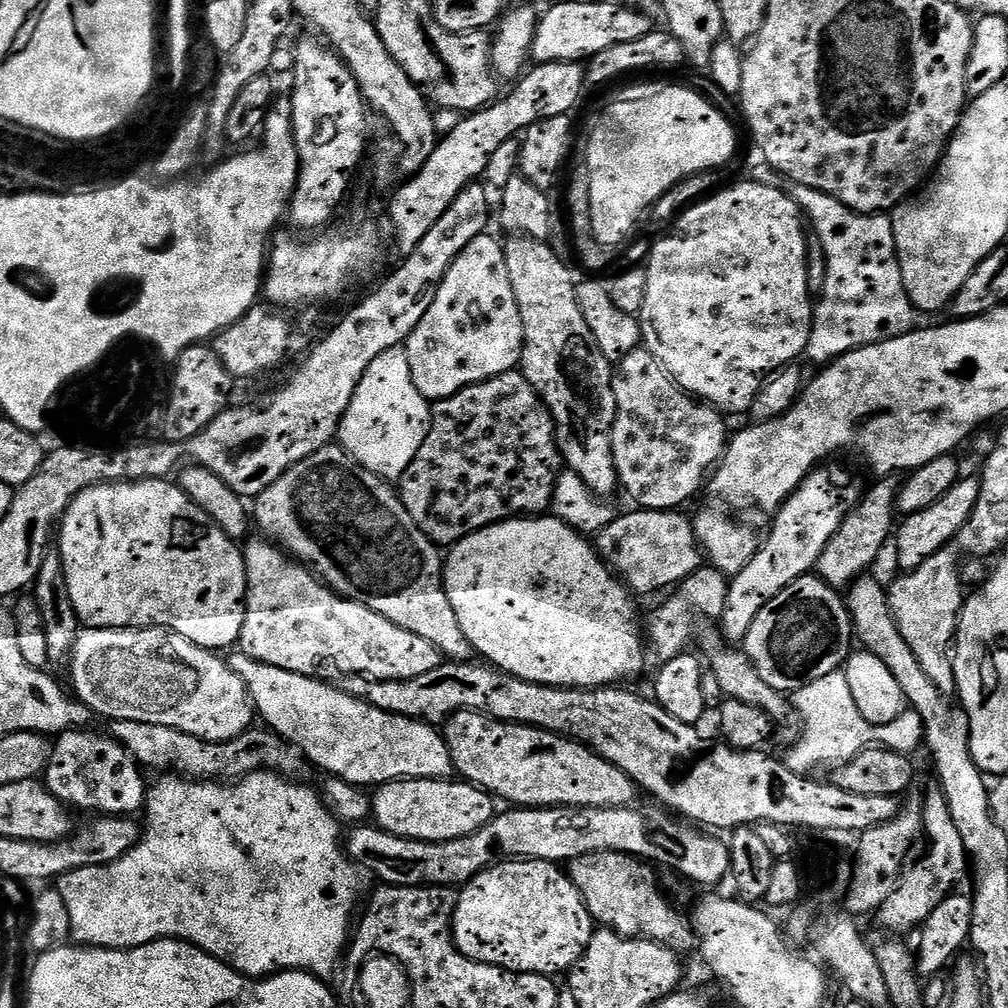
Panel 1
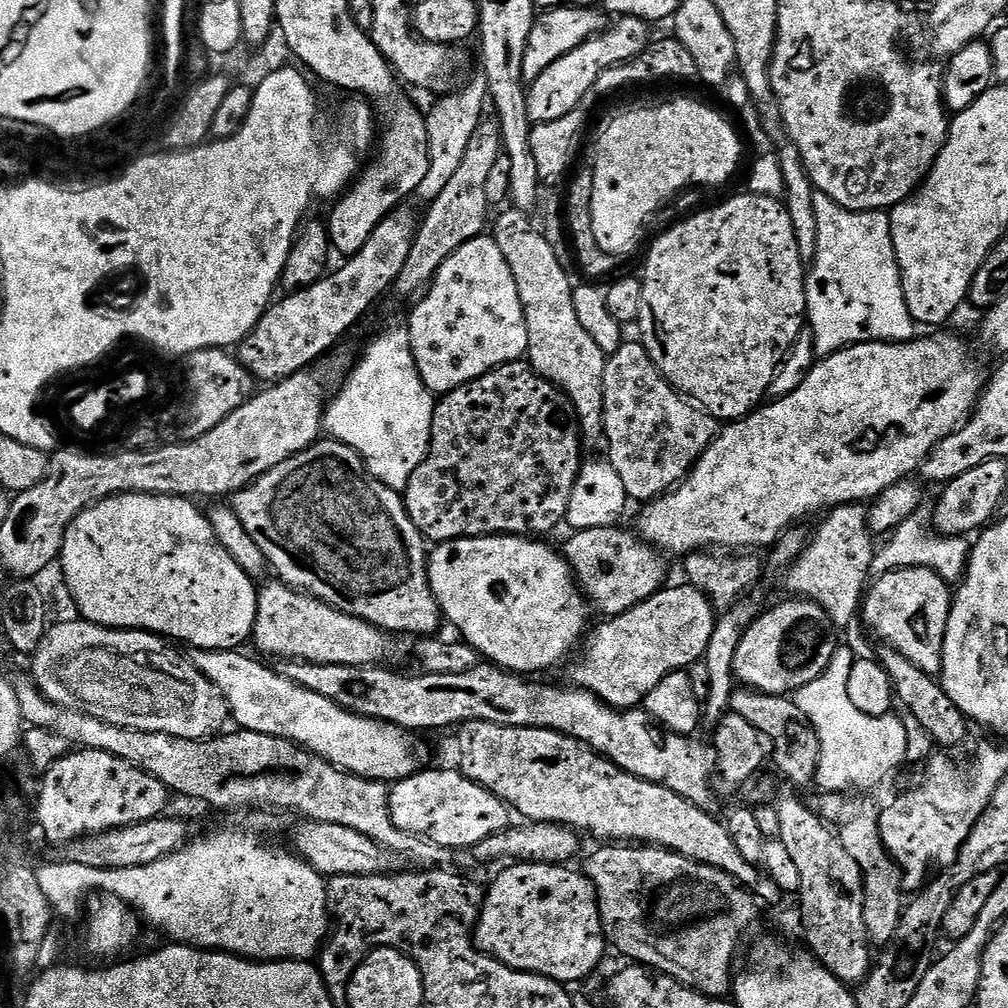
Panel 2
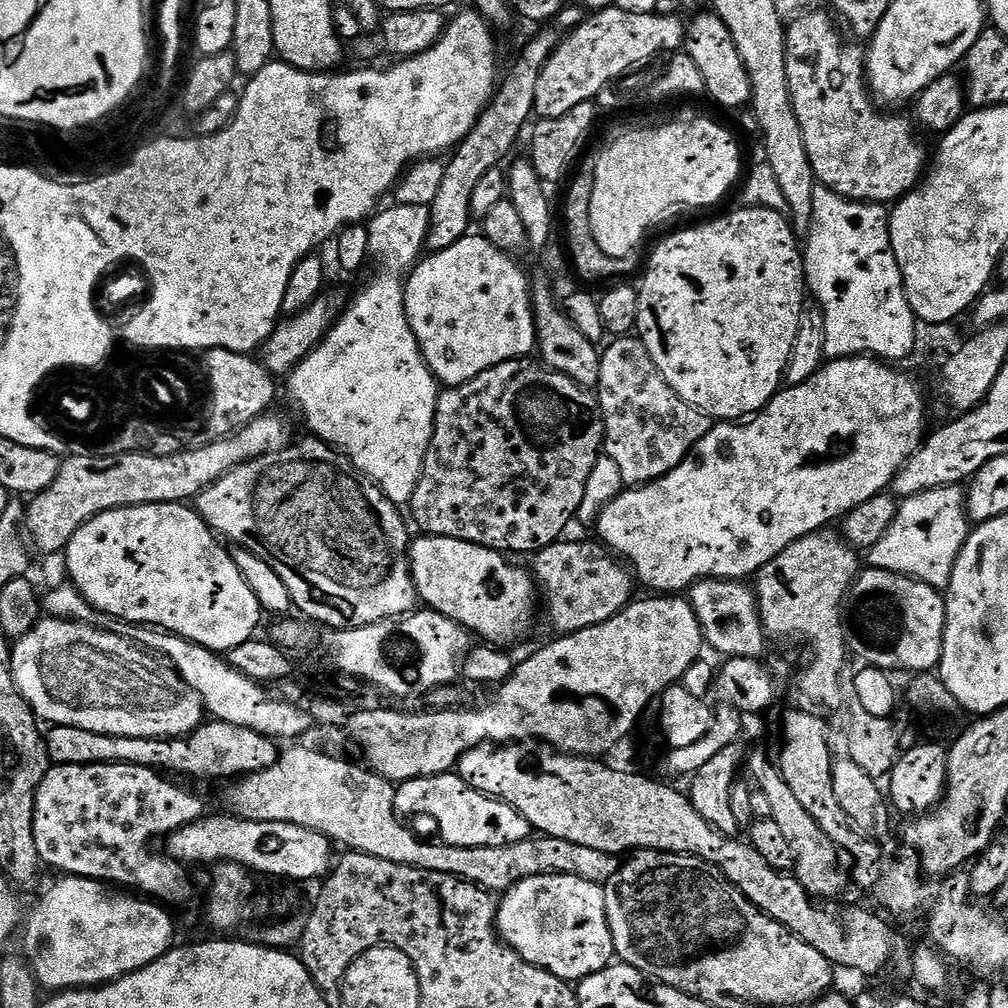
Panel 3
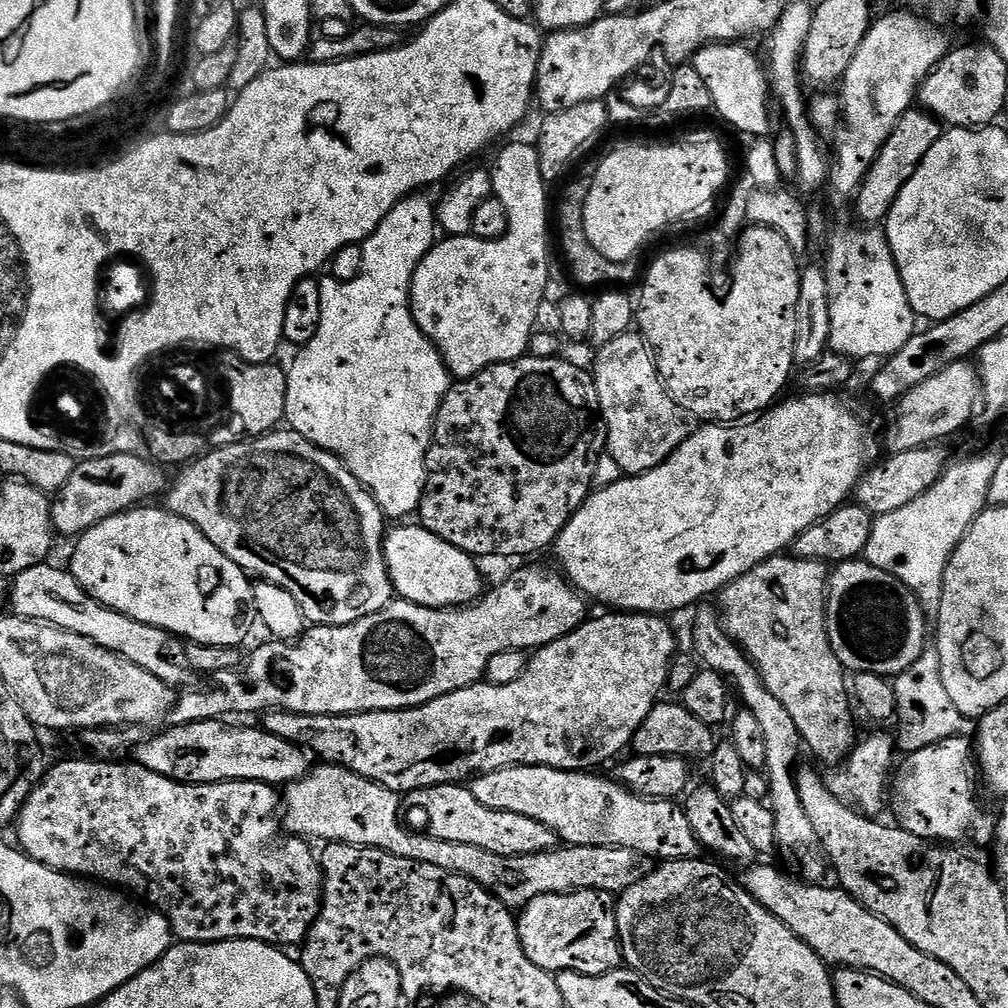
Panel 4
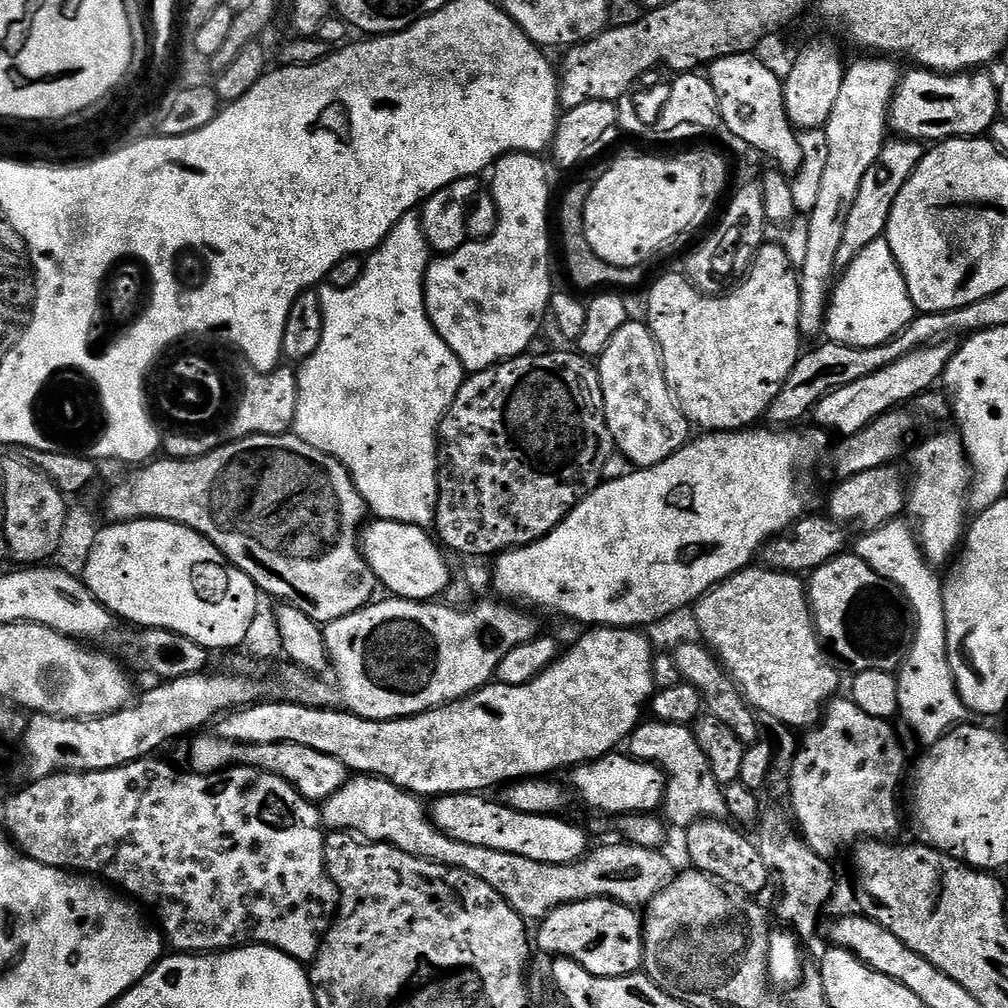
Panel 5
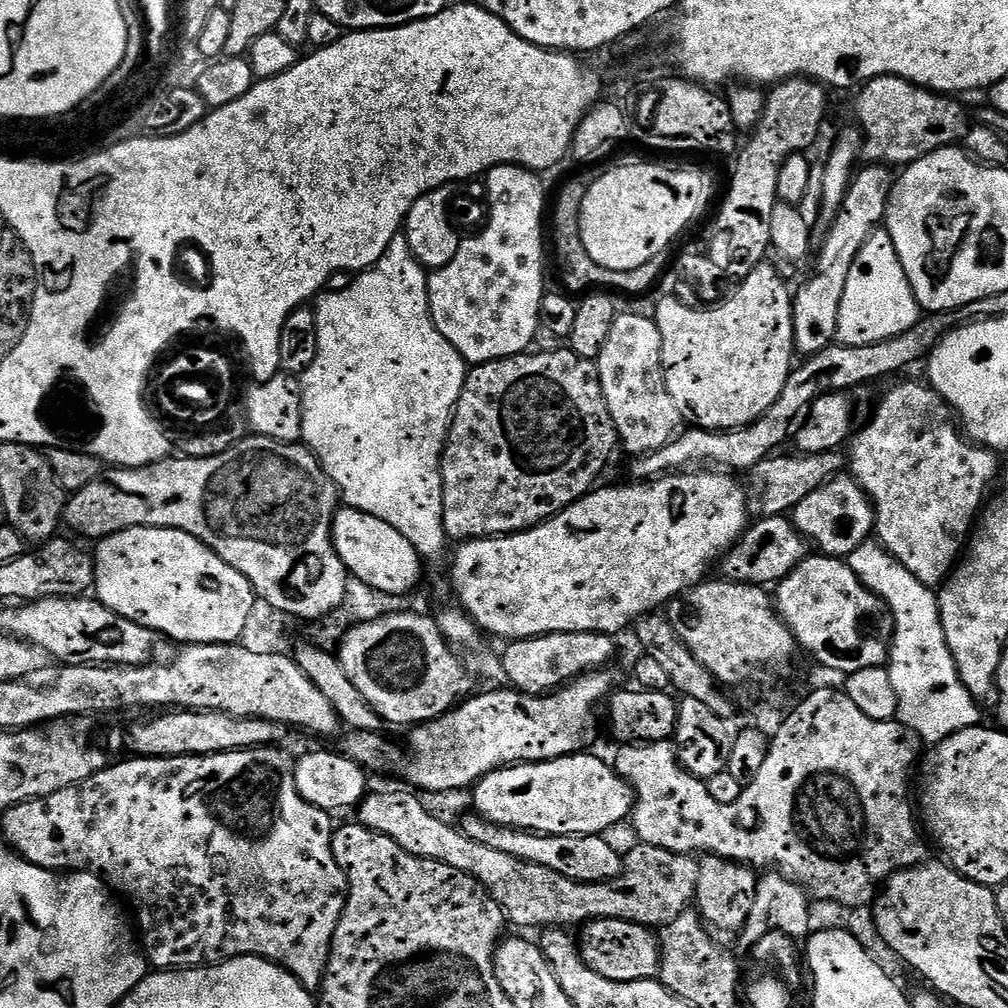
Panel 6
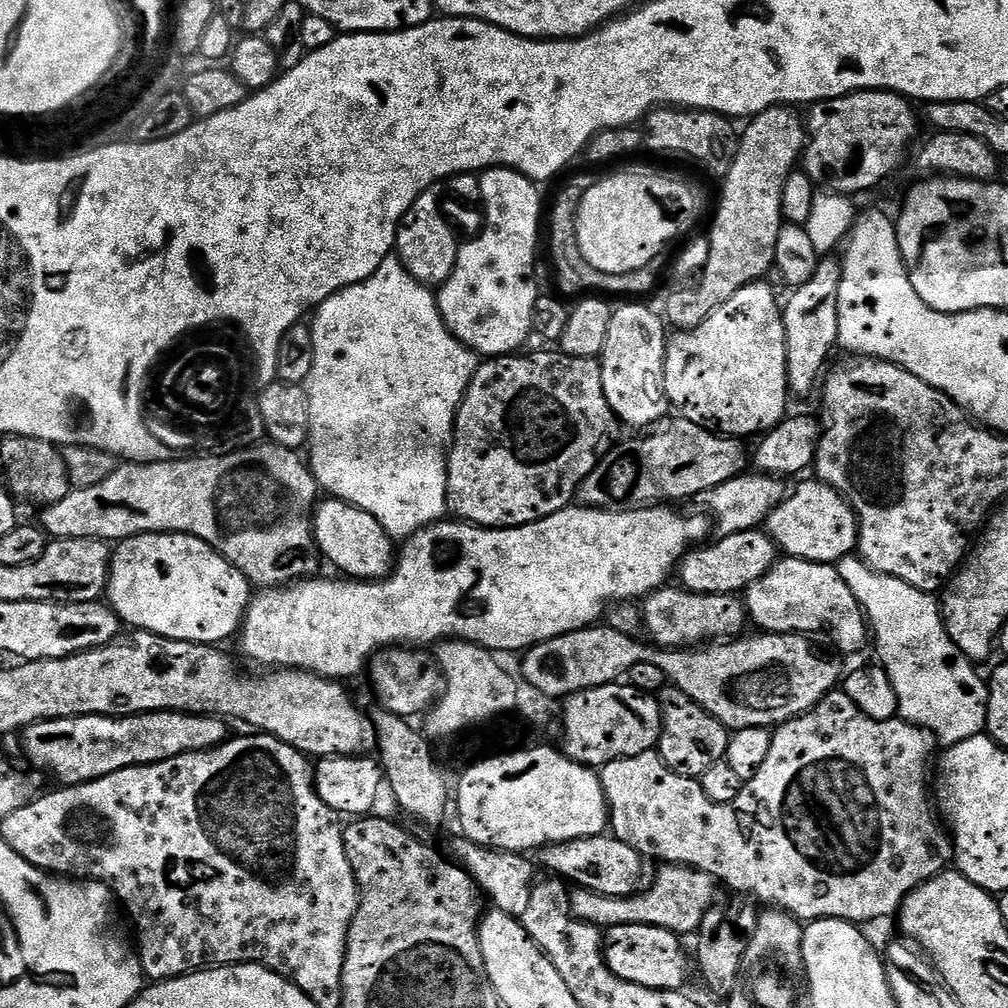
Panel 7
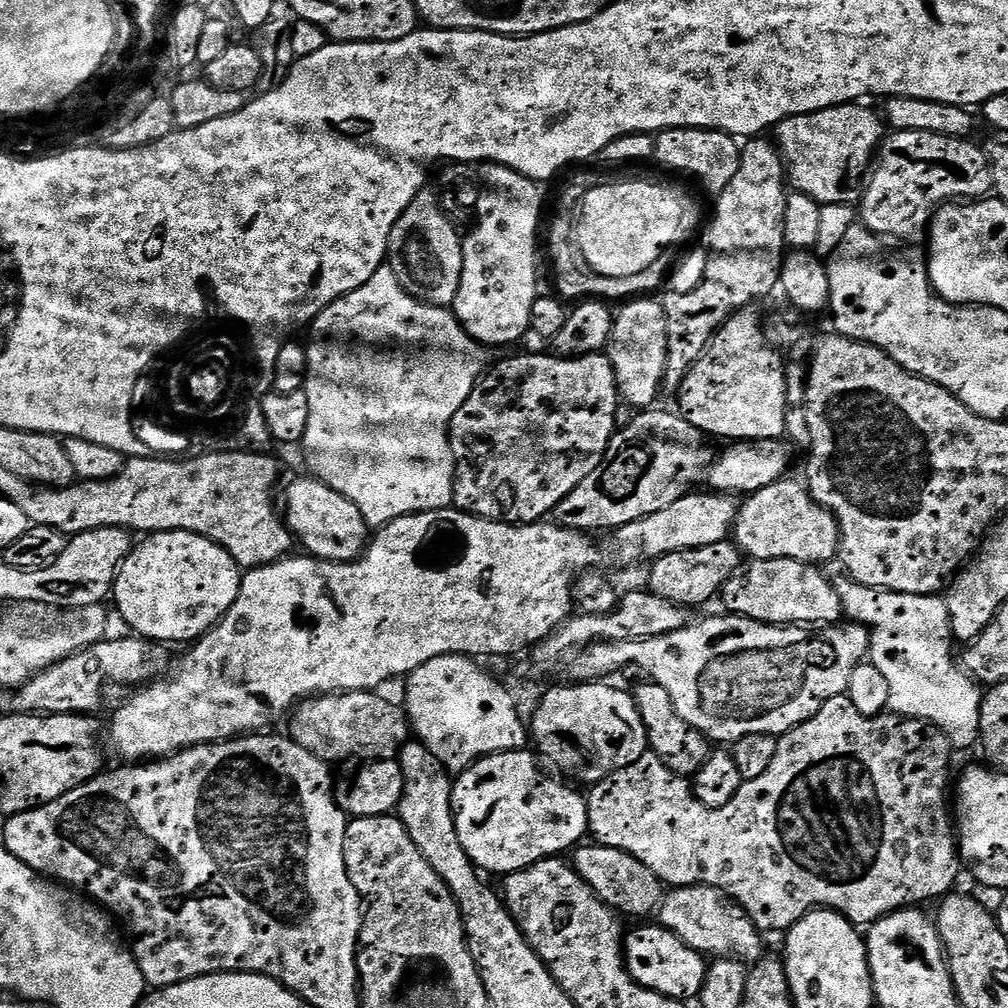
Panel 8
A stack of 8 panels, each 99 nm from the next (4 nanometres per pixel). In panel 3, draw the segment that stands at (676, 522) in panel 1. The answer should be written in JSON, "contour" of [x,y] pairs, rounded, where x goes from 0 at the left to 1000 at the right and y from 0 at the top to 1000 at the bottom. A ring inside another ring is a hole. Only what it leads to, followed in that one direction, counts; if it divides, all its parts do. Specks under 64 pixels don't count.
{"contour":[[[560,534],[531,549],[529,556],[532,557],[526,567],[538,592],[539,606],[540,603],[544,606],[549,628],[563,629],[588,623],[628,598],[628,568],[594,538],[586,540],[583,536]]]}

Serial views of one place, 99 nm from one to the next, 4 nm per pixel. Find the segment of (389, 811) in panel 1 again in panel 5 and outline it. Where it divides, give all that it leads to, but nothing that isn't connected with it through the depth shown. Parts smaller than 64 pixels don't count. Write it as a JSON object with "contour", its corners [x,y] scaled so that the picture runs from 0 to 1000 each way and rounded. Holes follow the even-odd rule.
{"contour":[[[449,786],[446,790],[435,790],[428,795],[429,818],[454,835],[466,835],[466,839],[482,839],[482,843],[494,843],[502,847],[514,847],[514,851],[526,851],[526,855],[542,855],[546,859],[562,859],[578,853],[585,844],[583,829],[571,817],[555,813],[552,808],[535,810],[522,808],[499,797],[491,798],[480,788]]]}

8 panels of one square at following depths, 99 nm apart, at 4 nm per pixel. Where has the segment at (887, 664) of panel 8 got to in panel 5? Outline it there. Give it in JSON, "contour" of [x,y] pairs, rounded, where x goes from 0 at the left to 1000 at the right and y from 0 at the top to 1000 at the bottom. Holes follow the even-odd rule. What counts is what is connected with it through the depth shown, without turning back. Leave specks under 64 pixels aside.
{"contour":[[[890,514],[856,529],[850,538],[847,551],[855,554],[875,573],[883,576],[901,596],[905,605],[907,626],[905,640],[891,664],[891,707],[905,721],[905,726],[917,740],[929,738],[939,726],[961,713],[960,701],[948,688],[948,678],[940,656],[940,630],[938,605],[934,572],[913,547],[906,525],[896,515]]]}

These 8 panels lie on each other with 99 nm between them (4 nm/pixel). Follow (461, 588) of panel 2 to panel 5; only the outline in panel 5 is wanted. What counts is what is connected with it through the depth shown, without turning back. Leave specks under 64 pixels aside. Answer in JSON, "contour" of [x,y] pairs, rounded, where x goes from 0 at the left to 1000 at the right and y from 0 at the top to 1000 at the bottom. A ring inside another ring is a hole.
{"contour":[[[374,515],[368,519],[360,525],[356,538],[361,555],[374,576],[380,582],[382,579],[390,592],[418,597],[432,596],[443,583],[446,574],[438,541],[422,525],[410,520]]]}

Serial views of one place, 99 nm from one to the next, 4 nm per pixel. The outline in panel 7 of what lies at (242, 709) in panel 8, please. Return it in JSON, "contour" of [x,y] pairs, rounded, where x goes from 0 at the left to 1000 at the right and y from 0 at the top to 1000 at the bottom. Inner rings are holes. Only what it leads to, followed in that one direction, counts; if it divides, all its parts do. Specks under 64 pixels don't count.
{"contour":[[[649,500],[646,502],[604,502],[602,504],[584,504],[582,502],[564,502],[554,506],[550,510],[546,510],[542,514],[538,514],[534,518],[529,520],[523,520],[522,522],[514,522],[513,524],[475,524],[472,520],[461,520],[451,514],[441,514],[438,516],[434,516],[431,520],[424,520],[421,524],[415,525],[415,527],[409,529],[404,536],[400,537],[398,546],[396,545],[395,551],[391,556],[391,563],[387,570],[380,575],[355,575],[352,573],[333,573],[337,575],[313,575],[314,573],[303,573],[301,575],[295,575],[285,581],[279,581],[276,583],[267,583],[265,585],[258,585],[258,587],[249,592],[248,598],[246,600],[246,606],[242,608],[242,618],[236,628],[236,636],[238,635],[238,643],[251,655],[254,659],[270,659],[266,661],[273,661],[278,665],[301,665],[303,667],[309,667],[315,671],[320,671],[322,673],[341,673],[337,671],[353,671],[357,666],[362,666],[363,660],[366,658],[368,652],[372,651],[374,647],[379,643],[388,643],[390,641],[425,641],[421,639],[426,639],[426,641],[432,640],[434,637],[440,635],[441,633],[445,635],[461,635],[462,638],[470,638],[475,642],[482,643],[485,647],[490,647],[492,645],[506,645],[519,648],[525,643],[529,643],[531,639],[537,639],[543,635],[549,635],[555,631],[560,631],[563,627],[572,627],[578,623],[588,622],[592,618],[591,615],[602,608],[604,602],[616,595],[625,595],[628,597],[634,596],[640,591],[644,591],[646,587],[650,587],[651,584],[660,582],[664,578],[663,570],[670,568],[672,566],[673,561],[676,556],[679,555],[679,549],[684,547],[685,542],[689,541],[691,538],[697,537],[698,531],[701,528],[704,528],[704,516],[701,511],[698,512],[687,512],[682,516],[675,508],[670,508],[670,503],[660,502],[659,500]]]}

